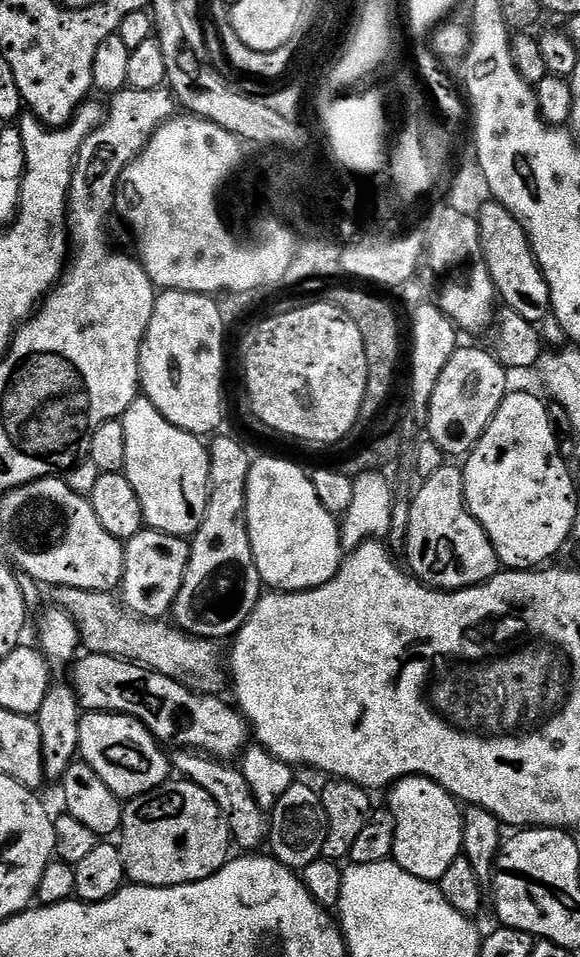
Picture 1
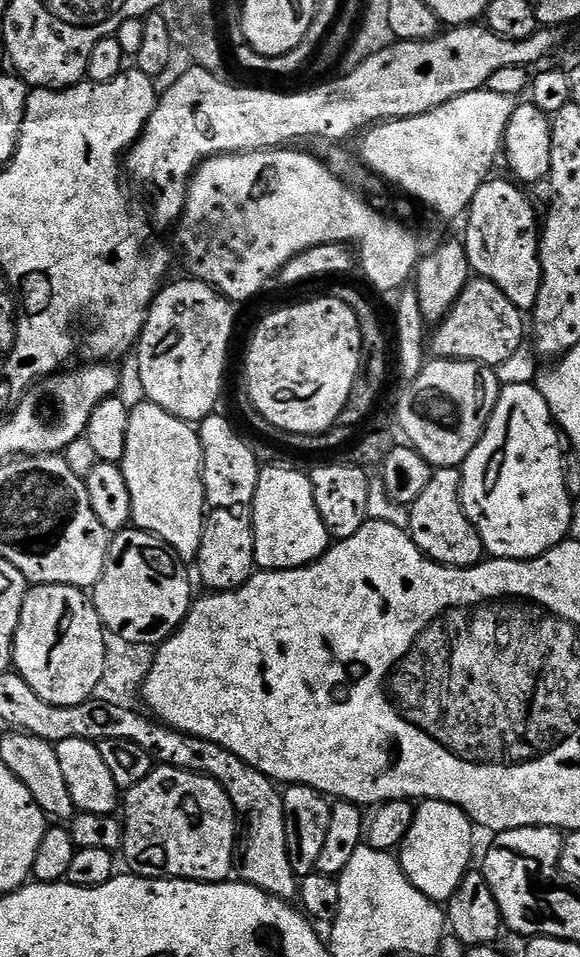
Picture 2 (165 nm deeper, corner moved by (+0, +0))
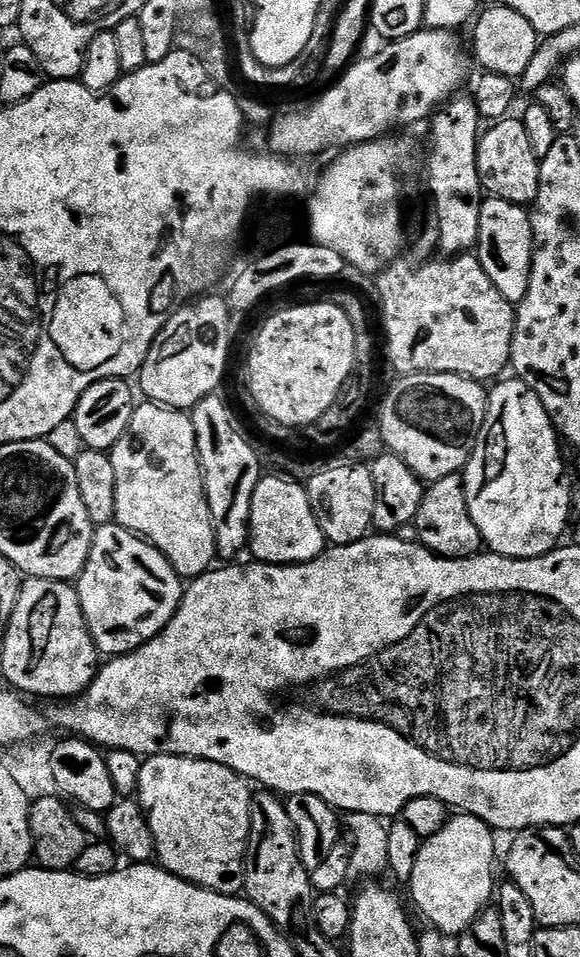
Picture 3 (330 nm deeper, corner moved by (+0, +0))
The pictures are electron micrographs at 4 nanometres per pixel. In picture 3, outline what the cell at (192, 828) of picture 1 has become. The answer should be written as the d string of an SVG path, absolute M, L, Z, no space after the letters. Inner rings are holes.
M150 756L141 763L140 773L138 774L138 803L141 811L148 818L148 825L152 831L154 838L154 846L156 847L155 859L158 861L159 867L165 868L170 874L174 874L183 880L189 880L191 884L196 884L200 888L208 888L212 892L220 892L224 896L237 895L244 886L244 855L248 849L248 835L250 834L250 826L252 825L252 797L253 789L250 787L249 781L243 776L239 776L234 770L230 770L226 766L222 766L218 762L210 762L209 760L195 760L189 756Z

